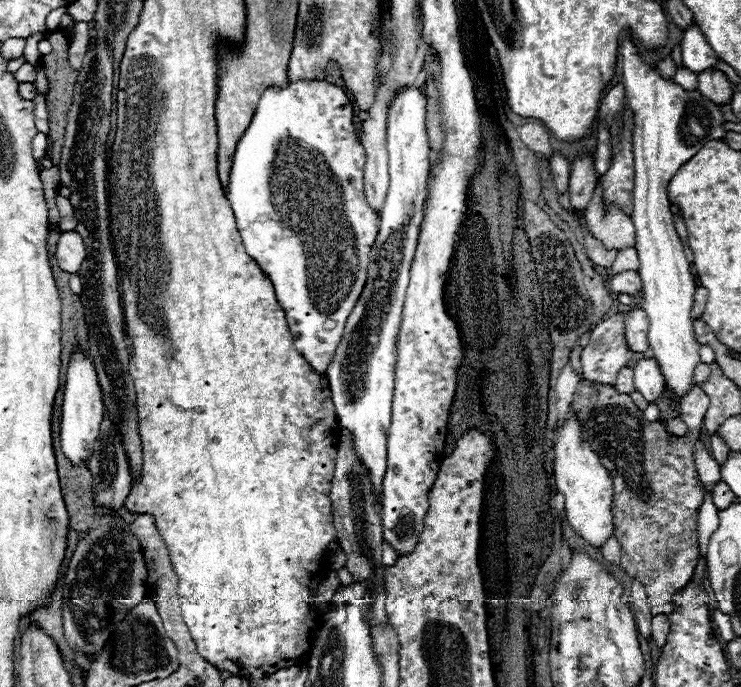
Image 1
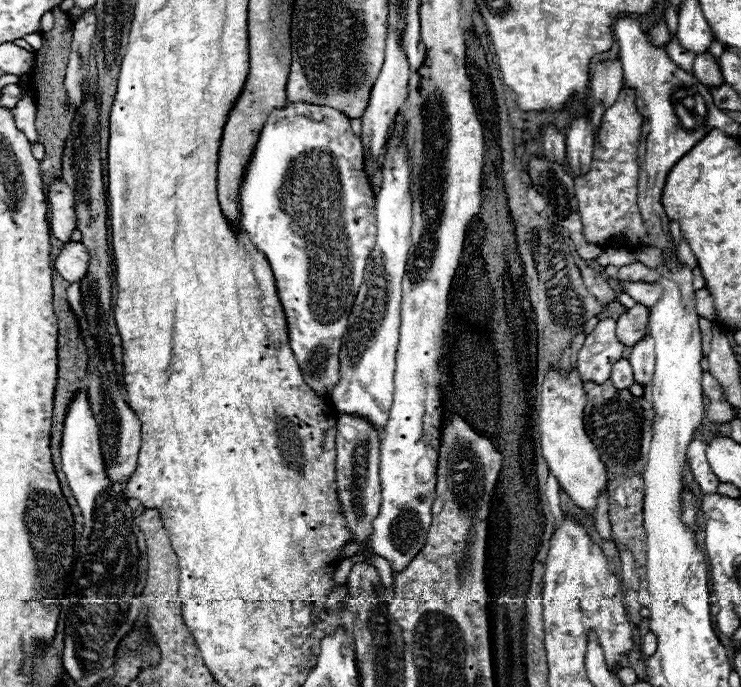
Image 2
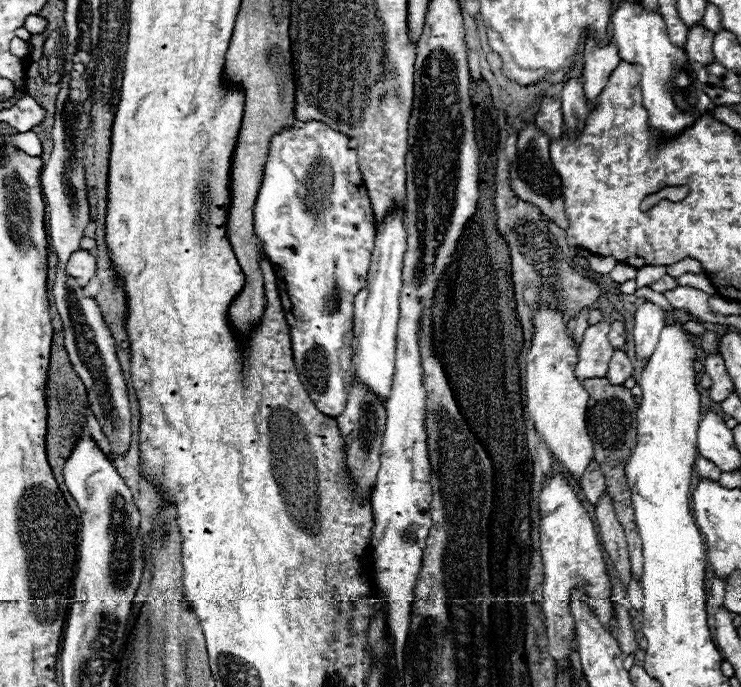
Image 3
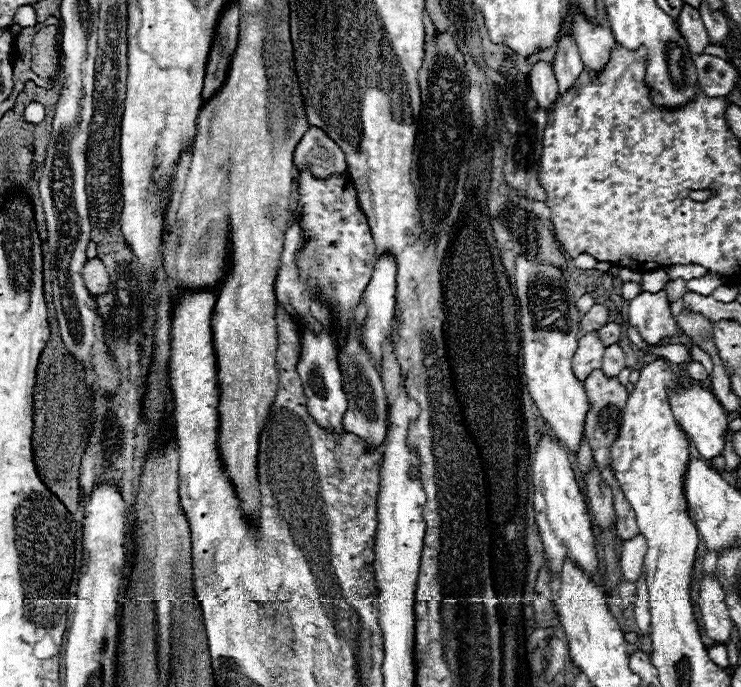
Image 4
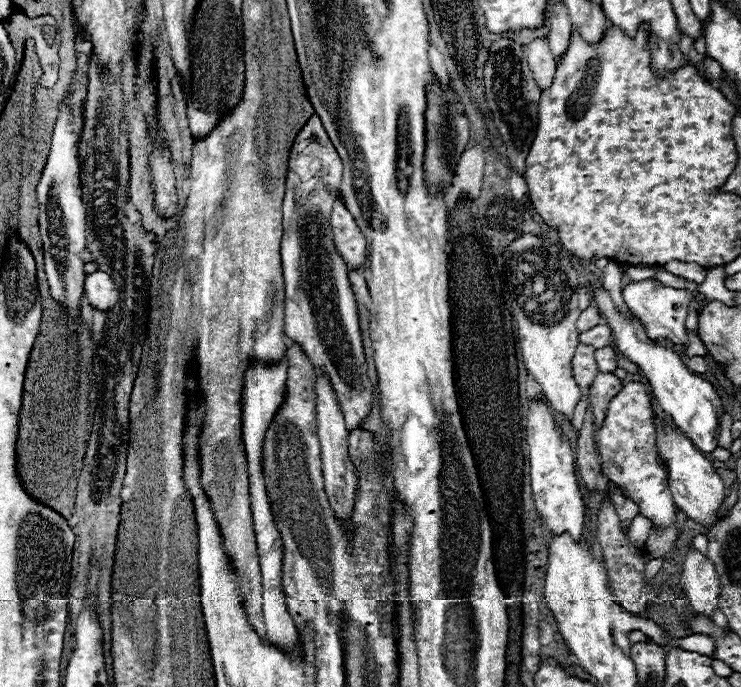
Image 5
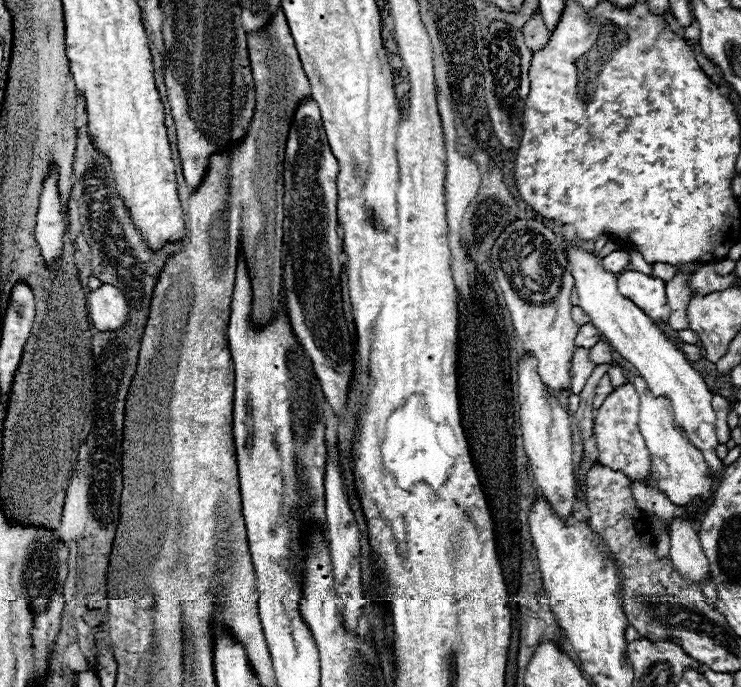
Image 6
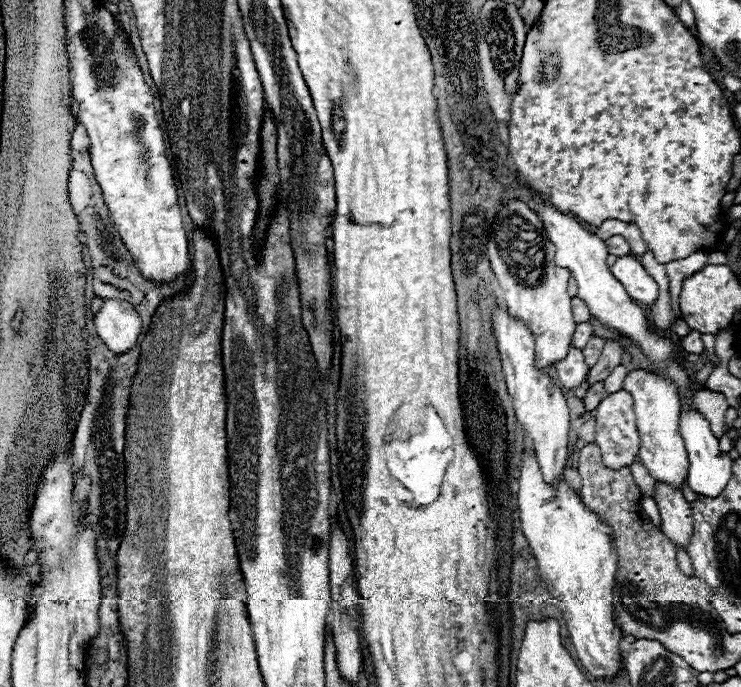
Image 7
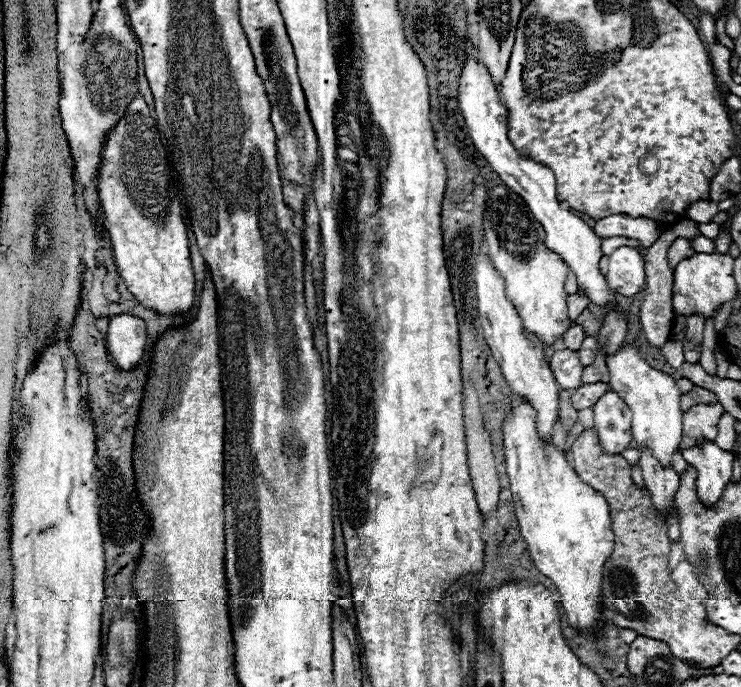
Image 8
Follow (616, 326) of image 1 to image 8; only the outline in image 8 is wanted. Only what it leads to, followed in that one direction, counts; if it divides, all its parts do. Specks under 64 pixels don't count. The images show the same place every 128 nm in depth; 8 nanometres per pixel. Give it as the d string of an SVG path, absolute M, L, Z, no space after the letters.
M568 348L556 350L548 364L550 364L550 370L552 370L552 374L556 378L556 384L560 388L576 390L582 384L580 376L582 376L584 366L578 360L578 352L568 350Z

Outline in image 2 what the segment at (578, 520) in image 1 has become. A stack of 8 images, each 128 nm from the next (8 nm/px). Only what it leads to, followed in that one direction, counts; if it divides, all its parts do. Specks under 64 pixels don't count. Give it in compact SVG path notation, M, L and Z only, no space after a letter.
M552 368L550 372L546 372L546 378L542 382L542 388L537 390L536 398L538 408L535 409L534 420L538 426L535 427L546 464L560 482L560 486L574 500L574 504L594 516L598 492L606 488L608 478L606 468L598 458L598 450L584 430L582 414L586 406L586 390L578 372L562 372Z

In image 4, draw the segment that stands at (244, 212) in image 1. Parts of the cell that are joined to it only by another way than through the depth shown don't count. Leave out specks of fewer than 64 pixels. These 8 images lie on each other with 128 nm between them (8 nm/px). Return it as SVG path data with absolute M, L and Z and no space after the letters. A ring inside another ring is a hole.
M304 170L296 188L296 204L304 212L304 228L312 236L310 246L300 254L302 276L310 276L310 286L322 292L324 302L312 302L312 314L324 324L332 324L332 308L342 322L354 318L360 294L370 282L376 258L376 246L364 214L356 202L356 190L348 174L338 174L326 180L316 180L310 170ZM302 332L302 354L298 362L298 374L304 386L304 394L308 398L308 414L314 418L314 422L318 422L318 426L324 428L326 432L344 434L342 420L348 402L346 402L346 394L342 392L342 372L336 360L336 352L338 352L336 344L338 342L332 334L314 336L310 332Z

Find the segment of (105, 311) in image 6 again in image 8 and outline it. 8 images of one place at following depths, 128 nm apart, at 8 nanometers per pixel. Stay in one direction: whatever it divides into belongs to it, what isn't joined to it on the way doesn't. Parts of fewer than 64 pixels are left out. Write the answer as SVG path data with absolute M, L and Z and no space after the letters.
M130 314L112 318L108 324L108 346L122 370L134 370L148 348L146 322Z

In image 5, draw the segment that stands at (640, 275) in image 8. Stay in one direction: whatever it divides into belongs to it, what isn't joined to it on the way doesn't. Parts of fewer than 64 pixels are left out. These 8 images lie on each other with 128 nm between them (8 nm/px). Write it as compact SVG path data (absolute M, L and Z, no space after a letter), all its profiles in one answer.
M656 280L630 282L628 286L624 286L622 296L624 296L624 302L630 308L630 312L640 318L640 322L644 324L644 328L652 340L666 338L666 340L672 340L674 344L688 344L684 322L686 322L686 308L688 308L690 298L698 298L704 303L707 302L707 298L702 293L674 290L674 288L662 286Z

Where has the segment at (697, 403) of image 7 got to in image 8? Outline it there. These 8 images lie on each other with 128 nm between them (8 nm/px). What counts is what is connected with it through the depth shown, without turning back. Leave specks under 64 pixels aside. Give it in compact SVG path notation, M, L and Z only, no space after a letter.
M696 404L692 406L684 418L682 418L682 442L680 448L692 448L700 444L702 440L714 442L718 432L718 418L724 412L720 404L708 406L708 404Z

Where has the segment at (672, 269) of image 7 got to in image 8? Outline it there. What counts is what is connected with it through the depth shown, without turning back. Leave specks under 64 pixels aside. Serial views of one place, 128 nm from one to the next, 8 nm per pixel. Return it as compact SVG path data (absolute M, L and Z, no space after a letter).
M676 238L674 244L672 244L670 250L668 250L668 262L670 262L670 266L674 268L680 260L690 258L692 254L694 254L694 250L690 248L690 242L688 242L686 238Z

